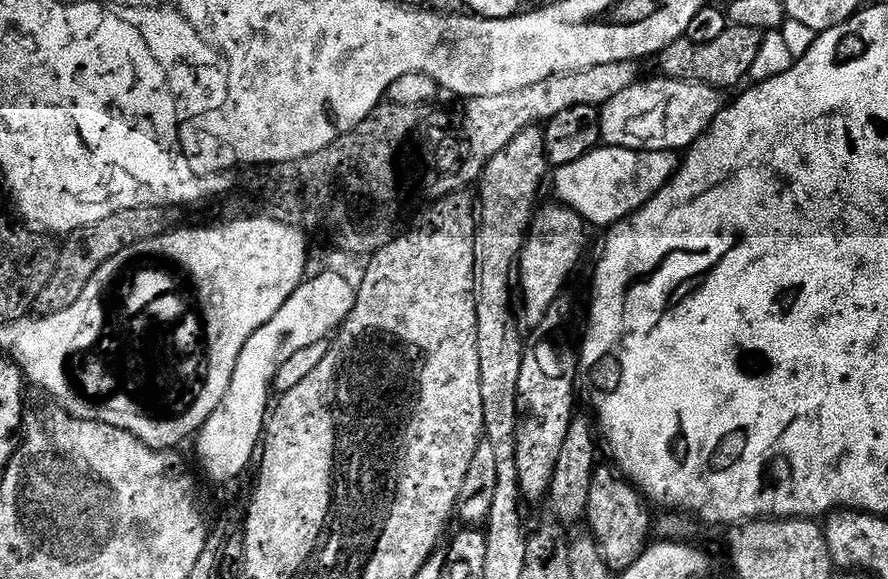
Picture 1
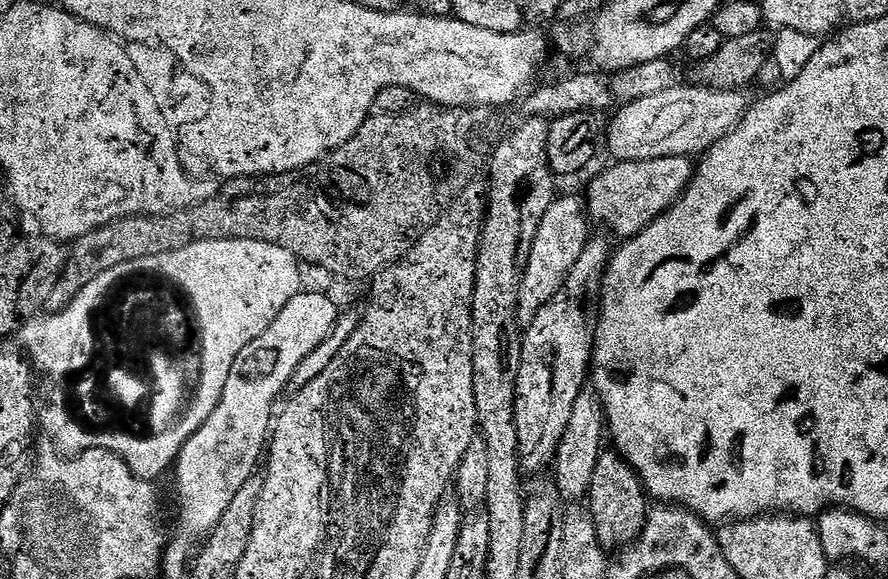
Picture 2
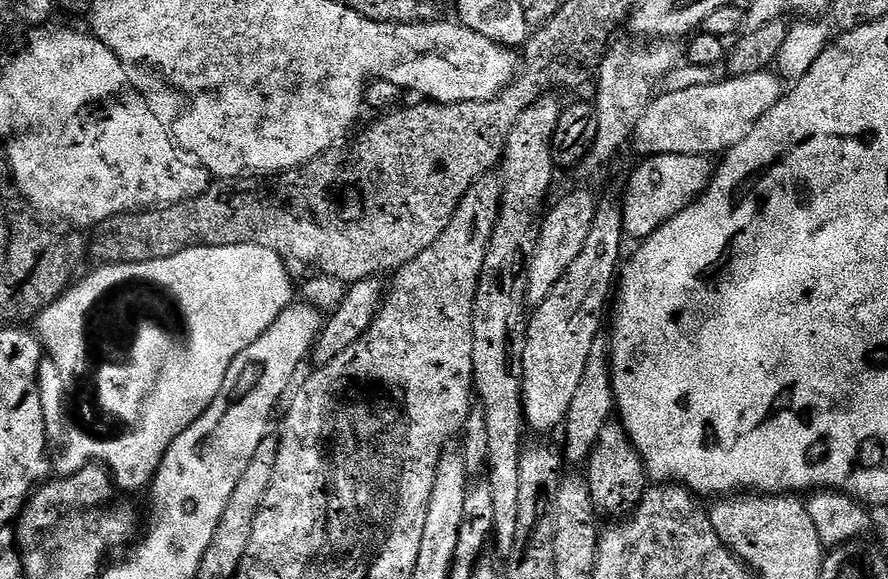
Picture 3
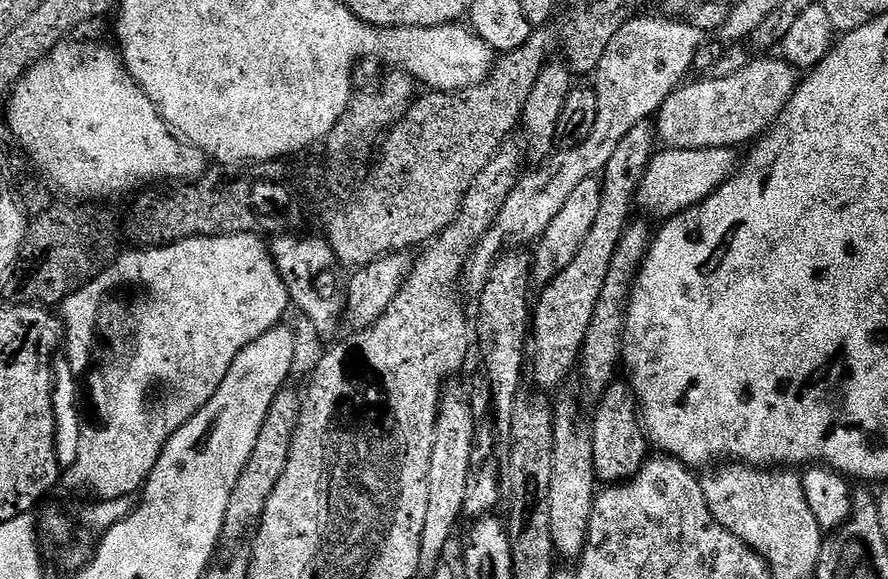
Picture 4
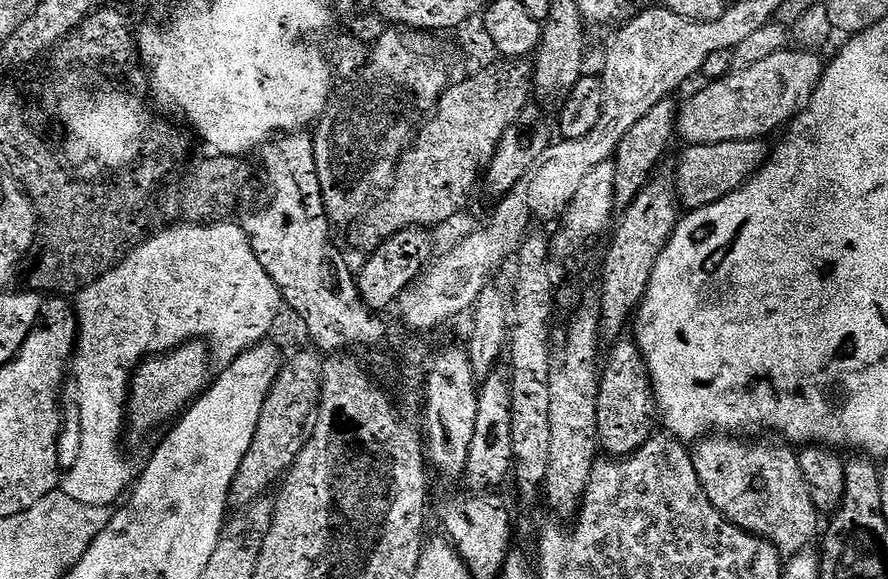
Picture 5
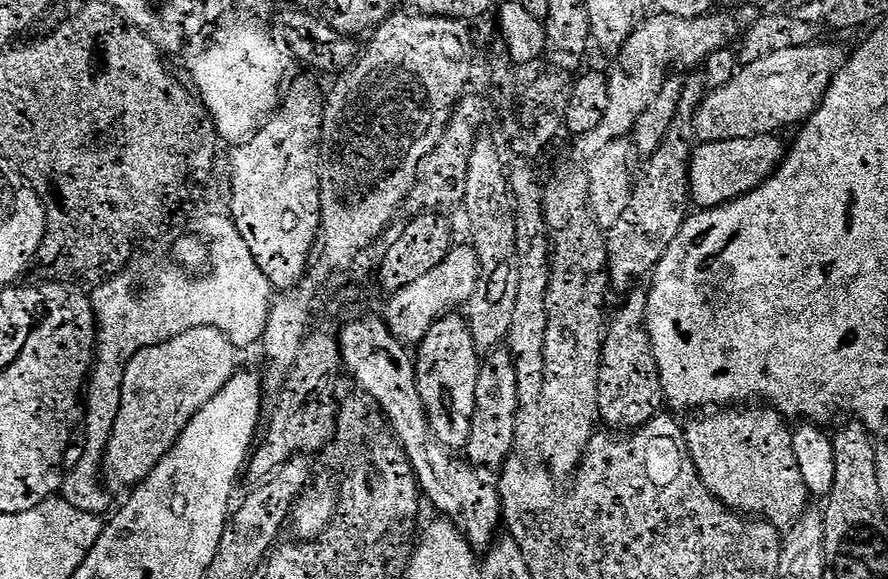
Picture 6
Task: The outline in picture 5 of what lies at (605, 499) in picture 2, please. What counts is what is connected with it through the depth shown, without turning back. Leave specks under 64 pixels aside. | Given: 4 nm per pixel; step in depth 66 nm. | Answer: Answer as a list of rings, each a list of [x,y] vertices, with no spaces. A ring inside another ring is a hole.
[[[621,338],[611,345],[608,361],[603,361],[599,373],[600,389],[596,403],[596,439],[609,457],[633,456],[647,440],[652,439],[654,429],[654,401],[648,368],[640,354],[640,348],[631,339]]]

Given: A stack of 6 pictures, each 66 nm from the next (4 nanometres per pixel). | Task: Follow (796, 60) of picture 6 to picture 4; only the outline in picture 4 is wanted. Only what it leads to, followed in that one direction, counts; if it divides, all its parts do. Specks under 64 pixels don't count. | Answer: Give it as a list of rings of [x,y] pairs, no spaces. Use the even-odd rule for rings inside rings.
[[[756,58],[745,65],[744,68],[740,68],[736,73],[730,73],[725,75],[722,80],[712,80],[716,78],[696,78],[696,80],[691,84],[691,82],[685,83],[683,86],[676,89],[676,91],[670,94],[670,98],[666,98],[666,102],[660,108],[658,115],[654,120],[654,127],[656,130],[656,135],[658,137],[659,143],[663,145],[664,148],[681,148],[682,150],[702,150],[703,148],[730,148],[735,149],[736,144],[744,144],[749,140],[749,142],[755,141],[757,138],[764,135],[776,120],[780,117],[781,112],[783,112],[784,107],[787,106],[789,98],[792,93],[796,91],[796,85],[798,83],[797,73],[791,64],[785,62],[783,59],[779,60],[768,60],[772,58]]]

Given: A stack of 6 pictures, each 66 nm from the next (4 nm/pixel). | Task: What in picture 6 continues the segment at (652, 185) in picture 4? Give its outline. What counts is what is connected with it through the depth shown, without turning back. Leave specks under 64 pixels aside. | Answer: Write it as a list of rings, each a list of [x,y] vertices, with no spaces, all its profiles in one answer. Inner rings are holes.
[[[773,134],[770,136],[751,136],[749,140],[746,138],[734,138],[733,140],[719,140],[718,142],[710,142],[705,140],[703,142],[697,143],[692,150],[692,167],[690,169],[690,200],[697,209],[707,210],[709,208],[721,208],[723,204],[728,204],[732,200],[736,200],[739,196],[744,196],[748,192],[753,192],[754,189],[762,182],[766,182],[772,177],[772,173],[776,171],[780,166],[781,160],[784,159],[786,155],[785,145],[780,145],[779,135]]]

